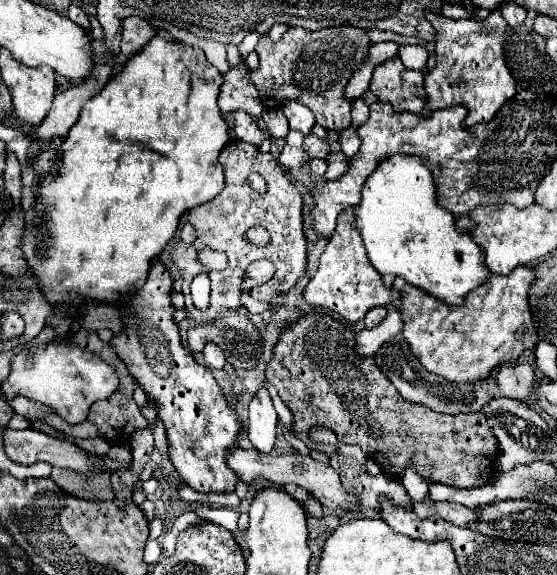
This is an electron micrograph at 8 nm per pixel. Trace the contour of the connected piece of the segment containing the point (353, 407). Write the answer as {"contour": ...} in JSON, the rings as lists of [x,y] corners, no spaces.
{"contour":[[[306,314],[298,320],[290,322],[282,332],[274,346],[274,356],[266,366],[266,378],[276,386],[282,402],[294,414],[294,434],[310,448],[326,454],[334,452],[334,446],[318,444],[310,438],[312,426],[330,428],[338,440],[346,444],[358,444],[368,458],[382,466],[382,472],[394,480],[402,478],[408,462],[414,462],[418,474],[428,482],[440,482],[456,488],[480,486],[488,482],[494,474],[494,456],[498,442],[492,430],[486,424],[482,412],[470,414],[438,414],[426,406],[404,402],[398,390],[388,382],[384,374],[380,374],[374,358],[360,356],[356,352],[356,332],[346,328],[340,320],[328,314]]]}

